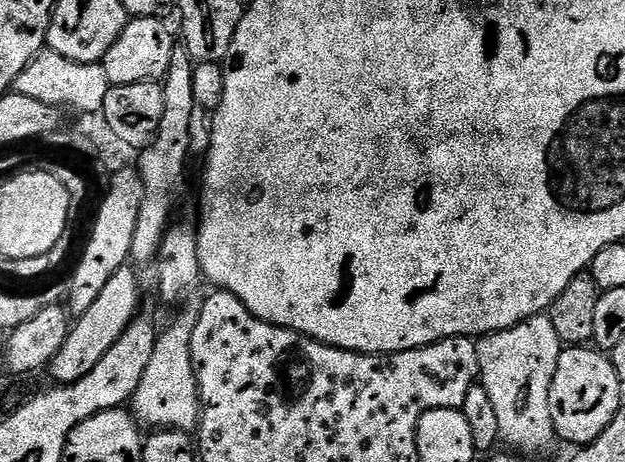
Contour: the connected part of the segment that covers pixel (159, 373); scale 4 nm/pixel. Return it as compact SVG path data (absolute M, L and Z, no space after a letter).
M196 309L185 310L166 330L164 327L160 331L155 344L155 356L151 356L151 364L147 364L147 372L143 372L143 380L131 403L136 417L144 425L146 422L149 428L172 428L189 432L198 425L203 403L191 356L191 336L197 315Z

